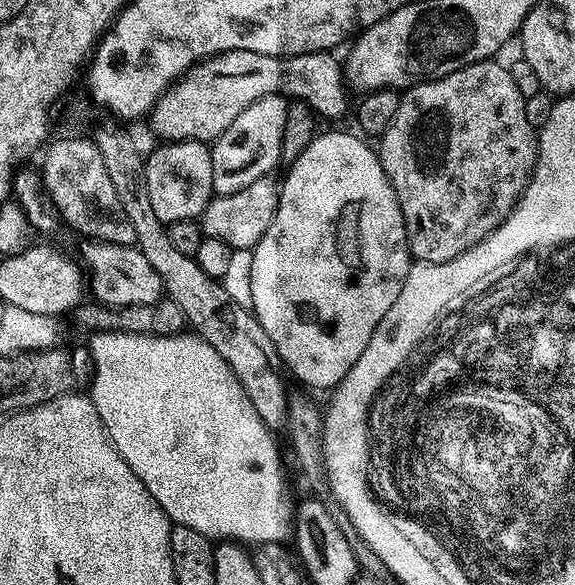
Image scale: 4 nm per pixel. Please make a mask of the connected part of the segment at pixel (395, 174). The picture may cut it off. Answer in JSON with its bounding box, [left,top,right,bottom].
[376,60,538,262]

